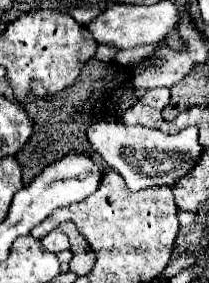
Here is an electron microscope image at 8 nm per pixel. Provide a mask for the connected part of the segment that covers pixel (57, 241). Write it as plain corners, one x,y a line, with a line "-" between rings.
53,230
49,232
45,238
41,238
41,244
49,250
49,252
59,252
59,250
67,250
69,248
69,240
63,232

